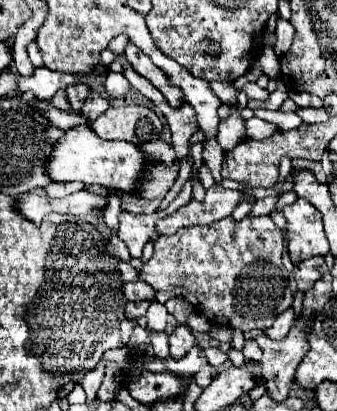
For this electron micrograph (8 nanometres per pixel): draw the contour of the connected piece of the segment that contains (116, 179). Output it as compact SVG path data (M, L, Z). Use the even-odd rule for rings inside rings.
M76 125L68 129L52 147L46 161L46 175L52 181L68 183L80 181L86 185L98 183L108 189L116 189L120 193L132 191L138 187L138 177L142 175L144 161L138 147L128 141L106 141L100 139L88 125Z

